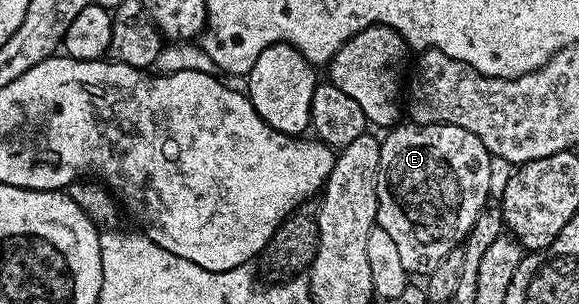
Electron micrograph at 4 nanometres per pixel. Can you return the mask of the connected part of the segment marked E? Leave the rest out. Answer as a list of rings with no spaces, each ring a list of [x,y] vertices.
[[[398,124],[389,131],[387,138],[381,139],[380,164],[378,165],[377,226],[384,228],[392,236],[400,251],[400,261],[411,275],[429,274],[448,252],[459,249],[466,241],[466,234],[476,224],[476,216],[487,205],[491,197],[489,190],[489,164],[491,154],[484,148],[480,136],[472,136],[464,128],[452,124]]]

